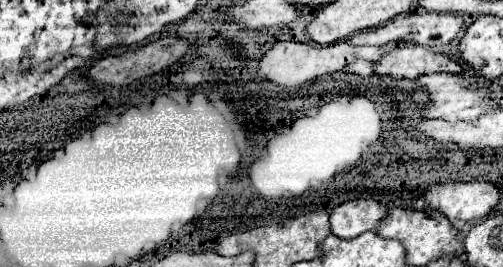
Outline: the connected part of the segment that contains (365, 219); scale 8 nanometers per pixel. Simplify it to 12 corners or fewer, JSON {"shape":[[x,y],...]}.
{"shape":[[348,200],[330,214],[332,234],[376,230],[388,210],[376,200]]}

